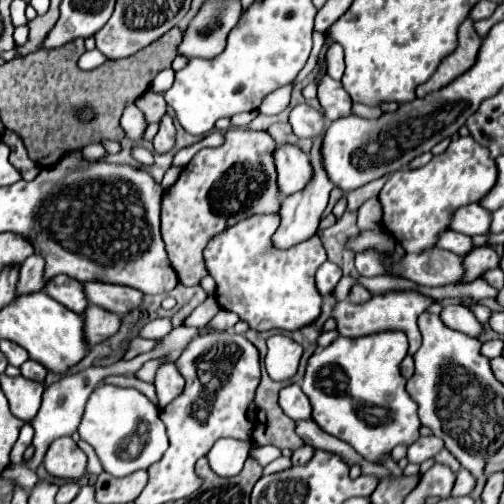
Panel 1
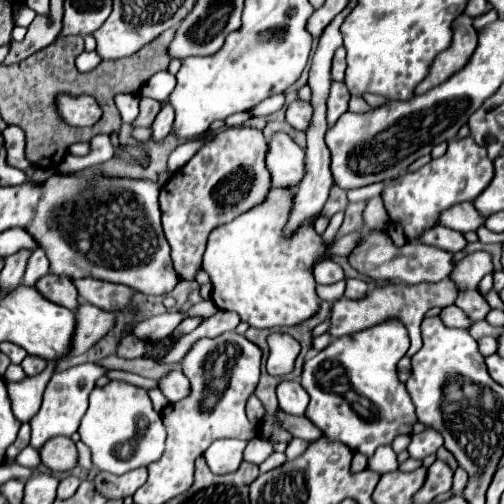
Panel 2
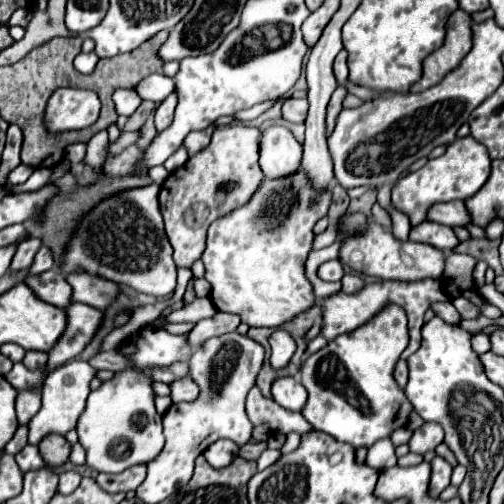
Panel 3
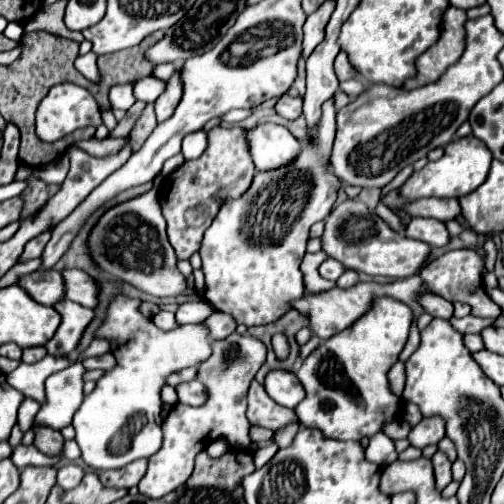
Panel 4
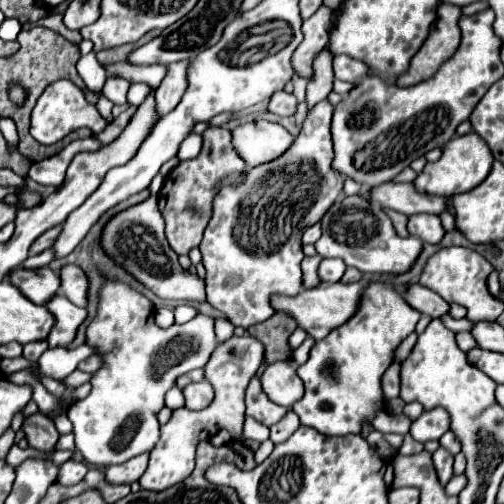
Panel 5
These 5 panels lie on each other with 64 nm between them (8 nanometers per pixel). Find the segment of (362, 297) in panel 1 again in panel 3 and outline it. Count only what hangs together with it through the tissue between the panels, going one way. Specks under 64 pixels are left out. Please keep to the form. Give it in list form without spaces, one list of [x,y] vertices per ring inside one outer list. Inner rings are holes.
[[[346,274],[342,278],[342,292],[346,294],[354,294],[354,292],[360,292],[364,288],[364,280],[358,276],[358,274]]]

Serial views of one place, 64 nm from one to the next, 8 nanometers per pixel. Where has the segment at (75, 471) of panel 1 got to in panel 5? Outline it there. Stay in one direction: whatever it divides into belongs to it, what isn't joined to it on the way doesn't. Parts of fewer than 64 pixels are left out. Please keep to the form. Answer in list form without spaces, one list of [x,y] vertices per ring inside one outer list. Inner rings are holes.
[[[34,414],[24,422],[24,432],[28,438],[28,444],[40,452],[52,452],[56,448],[56,442],[60,438],[56,426],[52,420],[48,420],[44,414]]]

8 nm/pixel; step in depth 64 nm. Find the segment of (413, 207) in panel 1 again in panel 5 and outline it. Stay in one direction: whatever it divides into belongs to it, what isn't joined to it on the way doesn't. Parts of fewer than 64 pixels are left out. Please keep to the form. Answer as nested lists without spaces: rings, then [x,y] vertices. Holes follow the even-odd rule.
[[[470,132],[466,136],[454,136],[444,146],[444,152],[442,152],[440,160],[428,162],[424,166],[424,170],[418,172],[418,176],[412,184],[422,194],[454,196],[454,194],[468,192],[468,190],[476,188],[488,176],[488,172],[492,168],[492,162],[494,162],[494,158],[492,158],[490,148],[484,144],[484,140],[480,140],[480,136],[476,136],[476,132]]]

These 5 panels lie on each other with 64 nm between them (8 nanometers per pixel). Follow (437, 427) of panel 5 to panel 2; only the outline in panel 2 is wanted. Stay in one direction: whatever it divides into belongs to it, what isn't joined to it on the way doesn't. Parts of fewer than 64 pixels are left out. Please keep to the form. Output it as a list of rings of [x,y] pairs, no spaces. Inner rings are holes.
[[[426,428],[424,432],[412,436],[412,442],[410,442],[410,446],[408,446],[408,454],[410,454],[410,458],[414,458],[414,460],[424,460],[426,456],[436,454],[436,450],[438,450],[442,444],[444,444],[442,436],[440,436],[436,430]]]

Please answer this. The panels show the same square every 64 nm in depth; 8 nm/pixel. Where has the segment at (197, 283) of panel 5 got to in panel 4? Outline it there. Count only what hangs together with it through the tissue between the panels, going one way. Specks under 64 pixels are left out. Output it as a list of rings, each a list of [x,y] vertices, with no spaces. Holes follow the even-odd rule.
[[[156,188],[108,208],[92,228],[86,246],[92,262],[100,270],[136,286],[146,294],[158,298],[188,294],[186,280],[176,268],[176,254],[166,238],[166,222],[160,212]]]

